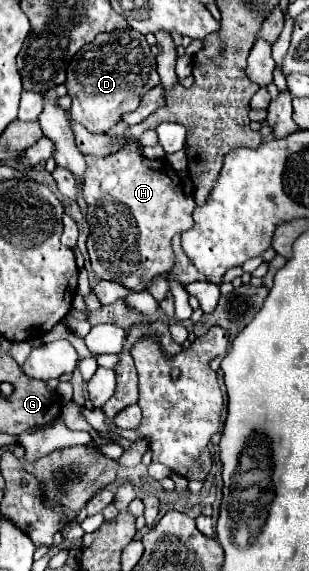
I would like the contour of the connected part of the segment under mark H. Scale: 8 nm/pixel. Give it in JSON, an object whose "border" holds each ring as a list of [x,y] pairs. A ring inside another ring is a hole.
{"border":[[[126,146],[112,156],[98,158],[86,156],[86,172],[84,172],[84,200],[88,204],[88,254],[92,260],[92,270],[100,280],[118,282],[132,292],[142,292],[150,286],[154,276],[166,274],[174,266],[174,252],[172,252],[172,236],[192,228],[192,212],[194,212],[194,198],[184,194],[182,180],[176,170],[166,160],[148,160],[142,156],[140,146]],[[136,252],[136,260],[130,254]]]}

